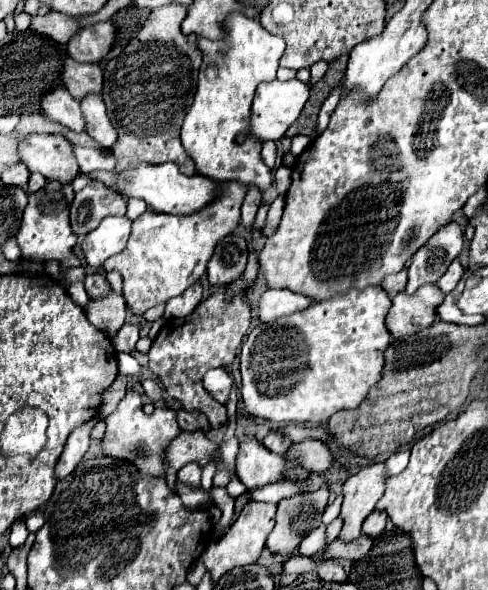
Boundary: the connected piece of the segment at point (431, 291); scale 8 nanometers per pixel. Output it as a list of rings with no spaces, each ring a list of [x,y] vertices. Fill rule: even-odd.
[[[422,285],[416,293],[400,291],[392,297],[392,307],[386,317],[386,327],[394,337],[414,335],[430,327],[436,319],[434,309],[444,293],[436,285]]]

